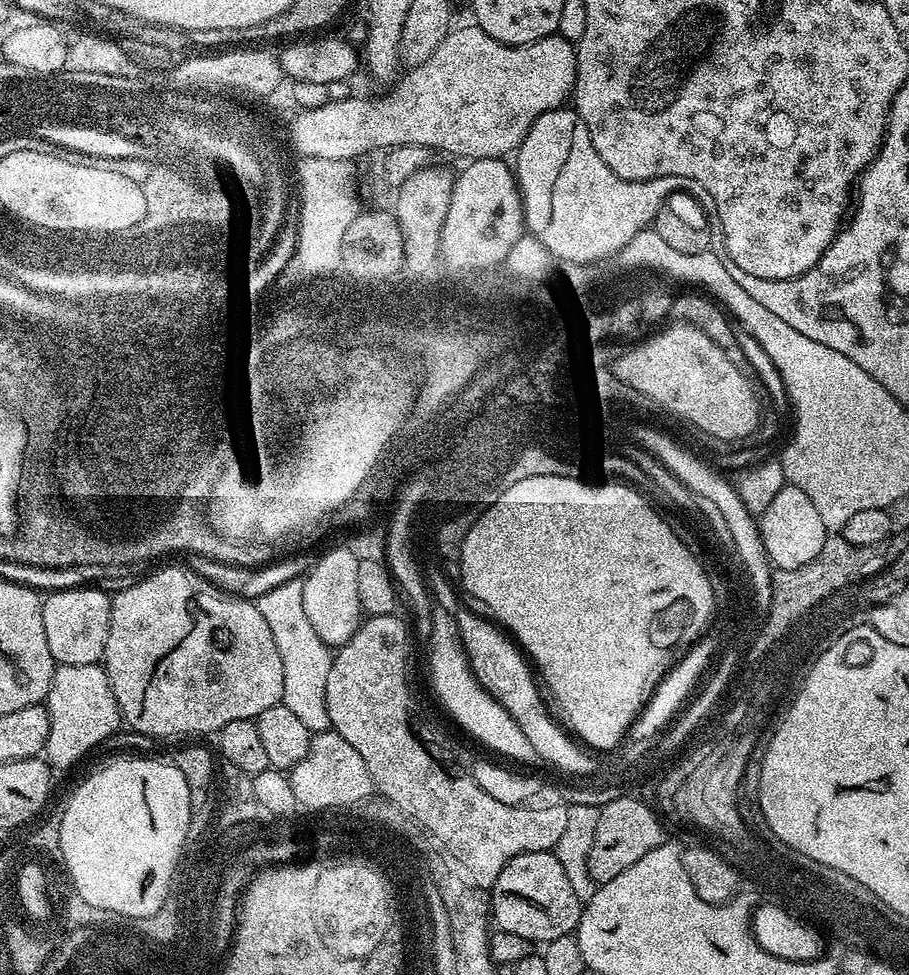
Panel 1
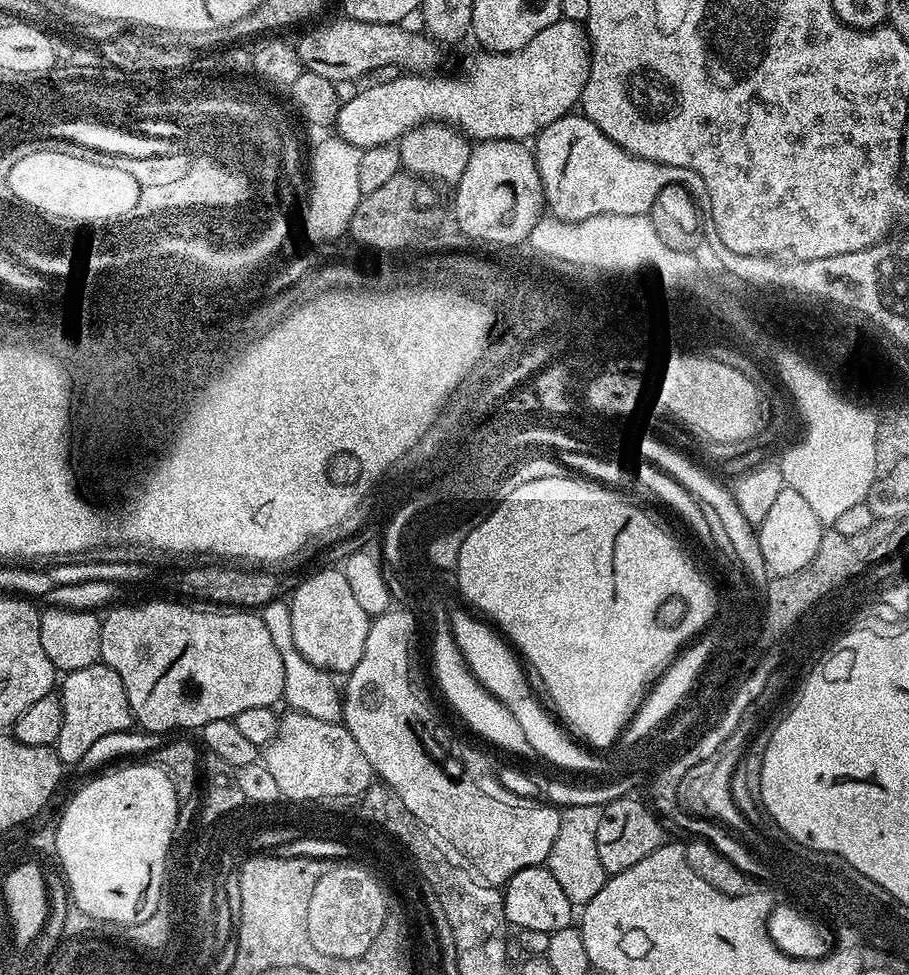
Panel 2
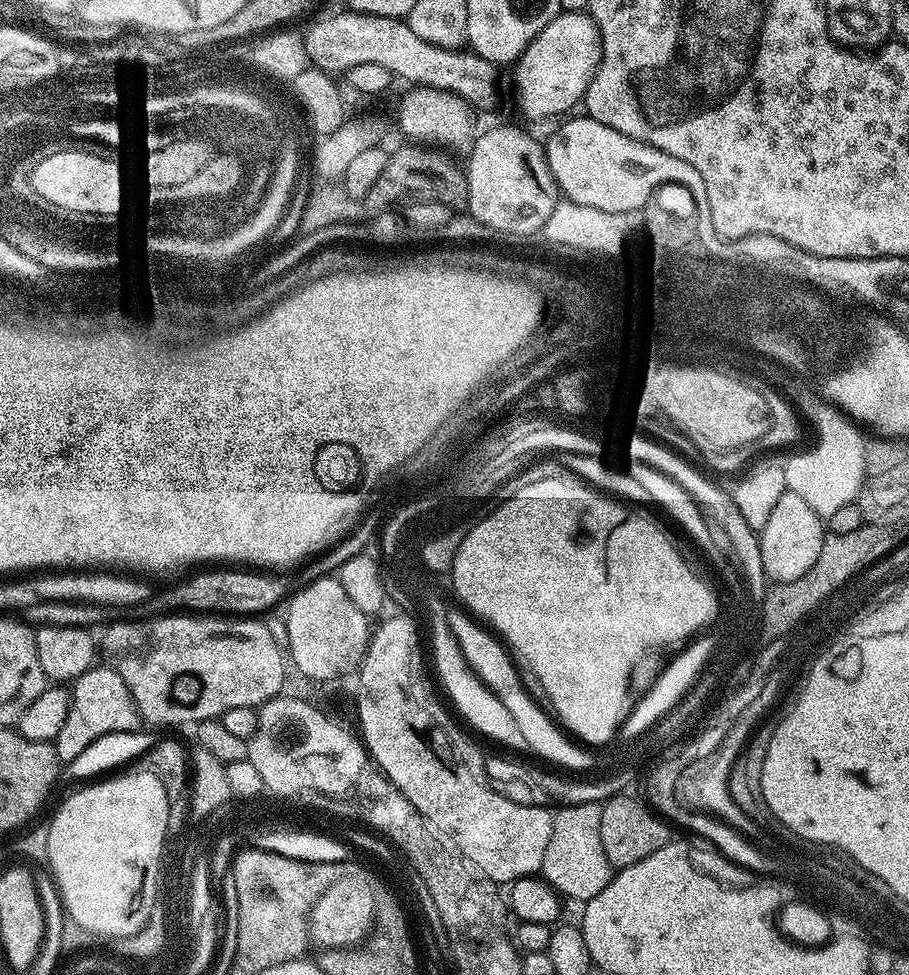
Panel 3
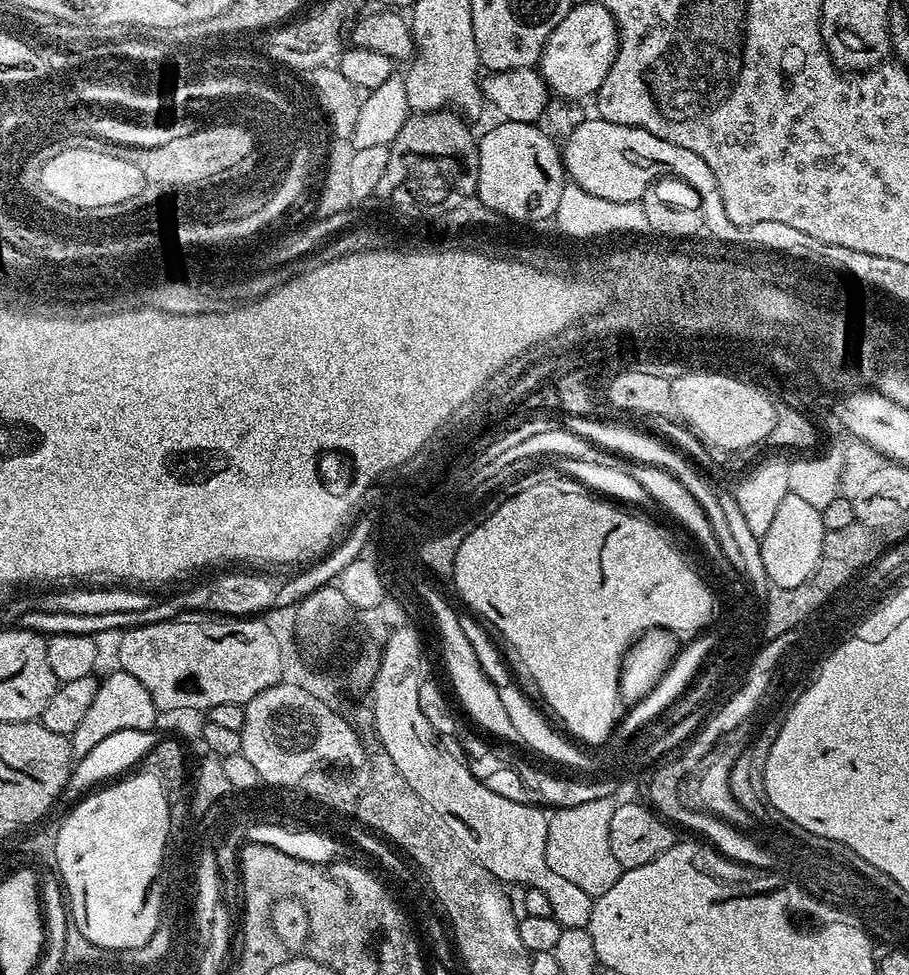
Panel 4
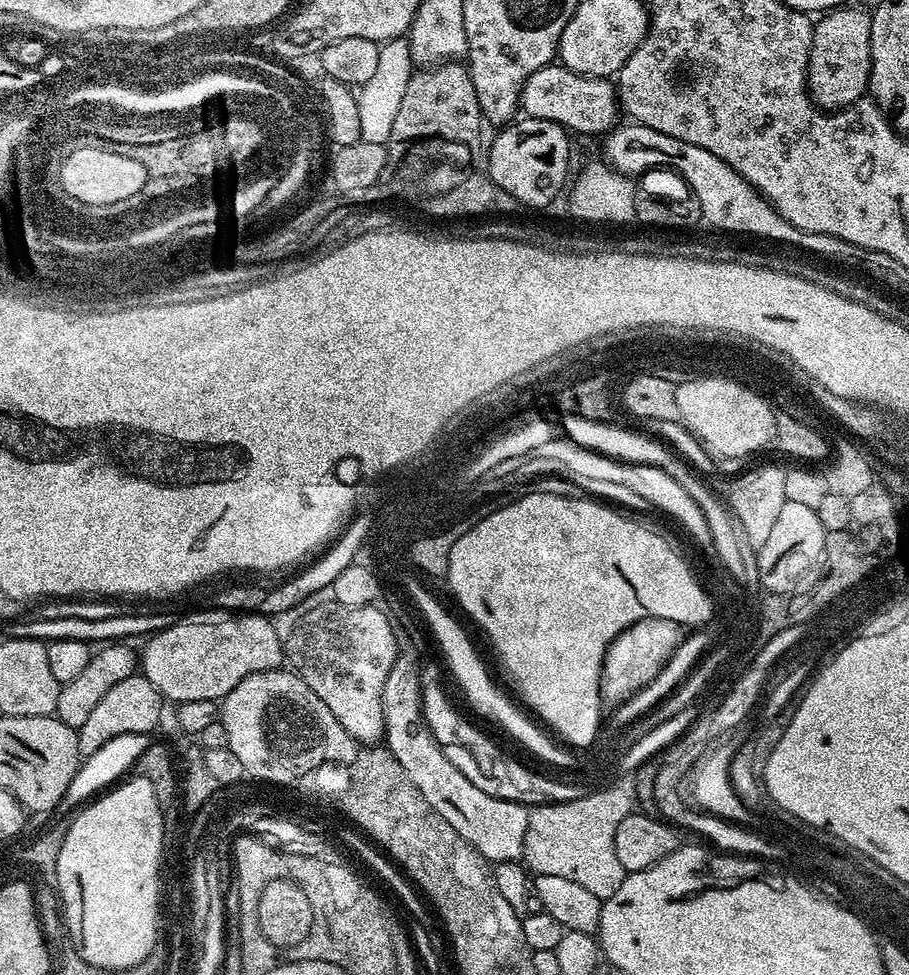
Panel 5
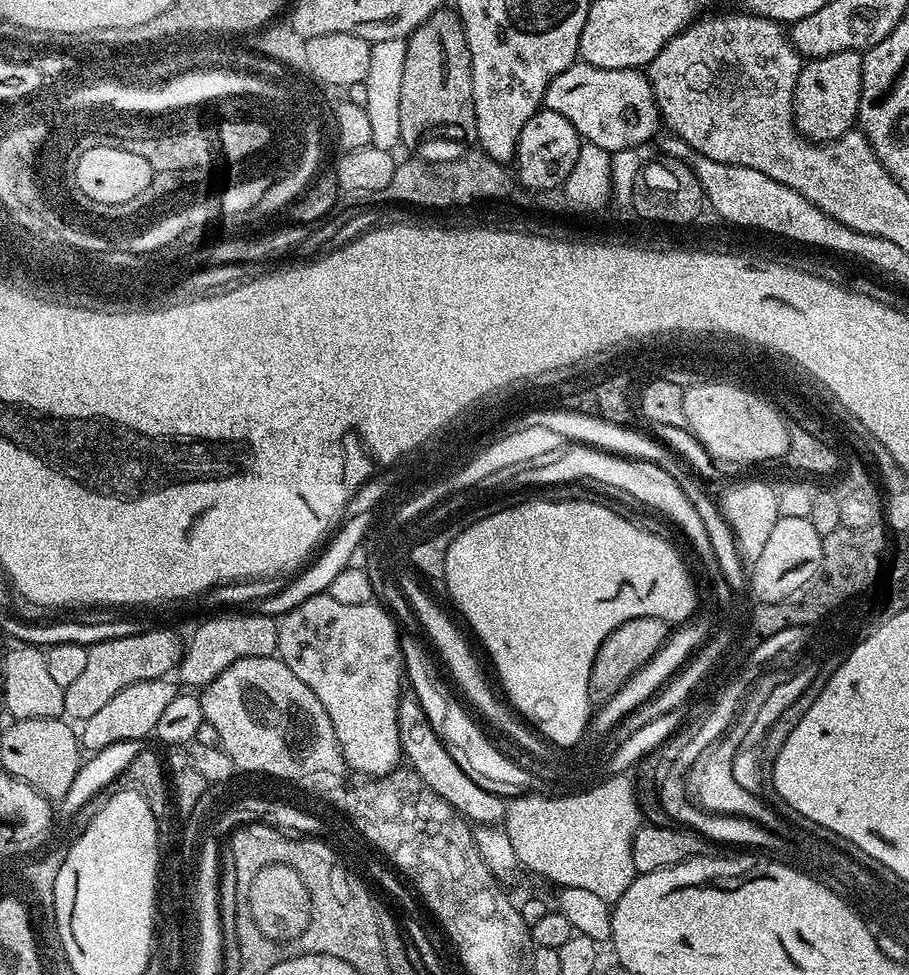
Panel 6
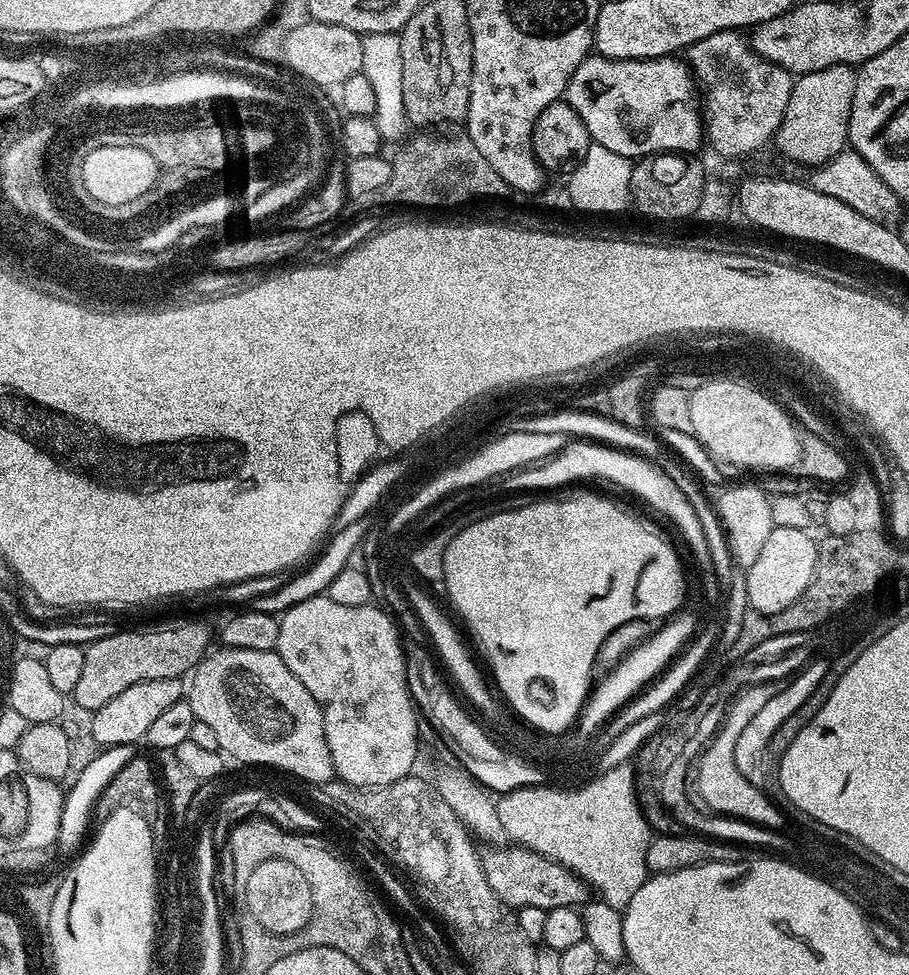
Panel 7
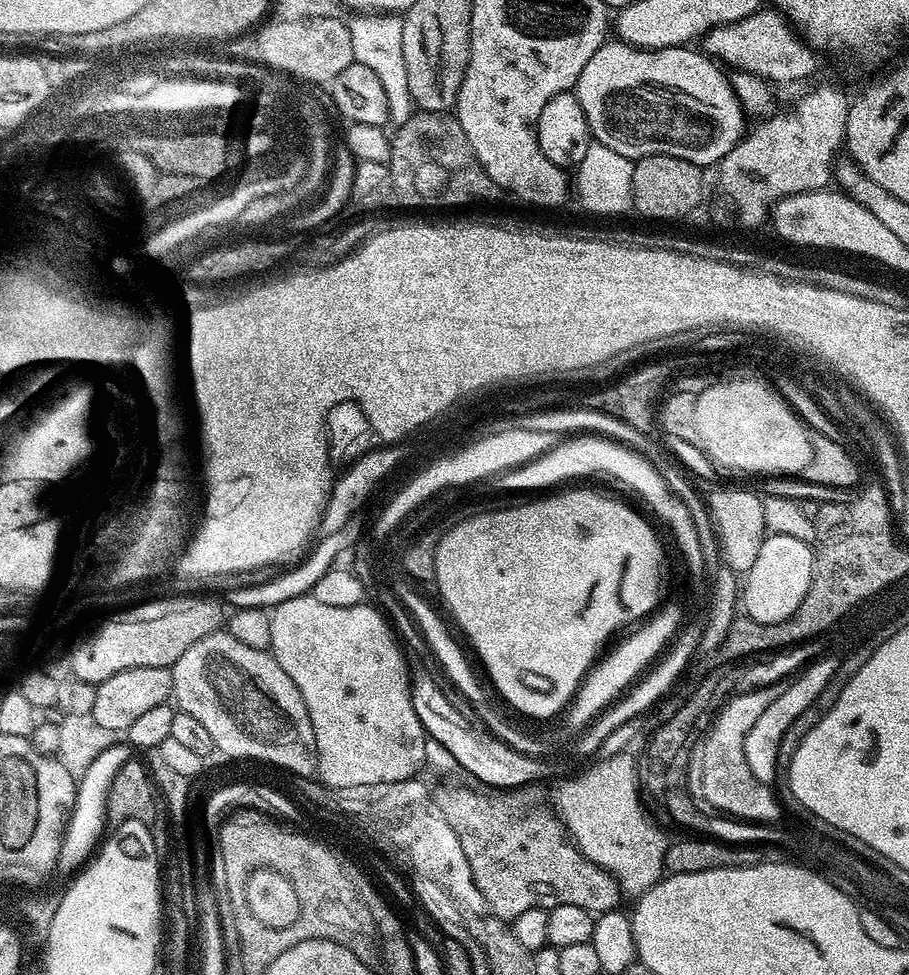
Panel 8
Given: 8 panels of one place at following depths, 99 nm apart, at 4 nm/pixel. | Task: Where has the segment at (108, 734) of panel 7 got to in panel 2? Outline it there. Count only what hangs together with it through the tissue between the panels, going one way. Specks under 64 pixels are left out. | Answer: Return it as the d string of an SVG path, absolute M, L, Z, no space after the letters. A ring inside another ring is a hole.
M103 662L67 673L59 685L58 695L62 706L62 730L56 739L54 751L65 766L79 765L86 750L90 750L90 746L94 746L98 738L106 738L106 734L126 732L133 727L126 686L122 686L122 678L118 678L115 670Z

